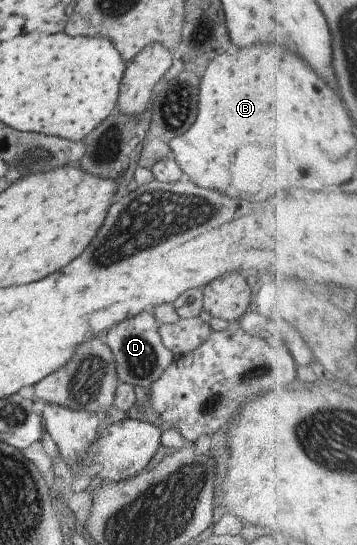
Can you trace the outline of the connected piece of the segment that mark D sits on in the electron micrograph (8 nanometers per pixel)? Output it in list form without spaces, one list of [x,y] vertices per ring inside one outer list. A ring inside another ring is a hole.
[[[145,311],[136,314],[132,320],[124,320],[116,324],[112,330],[106,332],[104,343],[112,352],[112,358],[116,364],[116,378],[119,383],[148,388],[162,376],[164,368],[172,364],[174,356],[160,343],[157,328],[154,316]]]

